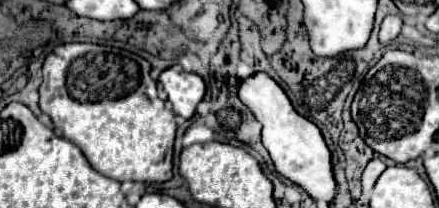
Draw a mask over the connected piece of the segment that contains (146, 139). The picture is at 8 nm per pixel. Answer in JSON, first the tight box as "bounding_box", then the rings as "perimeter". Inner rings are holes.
{"bounding_box":[40,43,176,183],"perimeter":[[[92,43],[58,45],[44,61],[44,81],[40,85],[40,109],[52,117],[64,137],[76,143],[90,165],[116,181],[162,183],[172,177],[172,145],[176,137],[174,113],[166,109],[150,77],[150,63],[130,51]]]}

